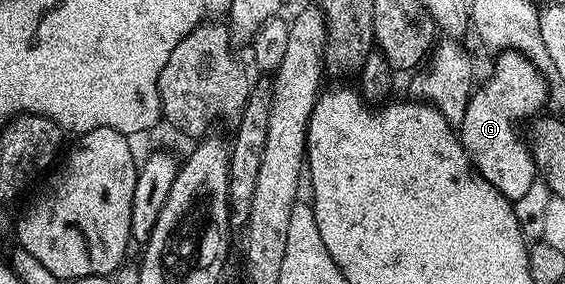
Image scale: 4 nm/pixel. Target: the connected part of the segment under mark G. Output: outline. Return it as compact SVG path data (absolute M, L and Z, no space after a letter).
M503 51L496 57L499 58L495 61L491 78L472 92L465 119L457 126L457 136L476 171L501 196L514 203L537 179L535 160L531 158L528 142L519 138L515 124L531 113L531 89L546 90L549 81L524 53Z

